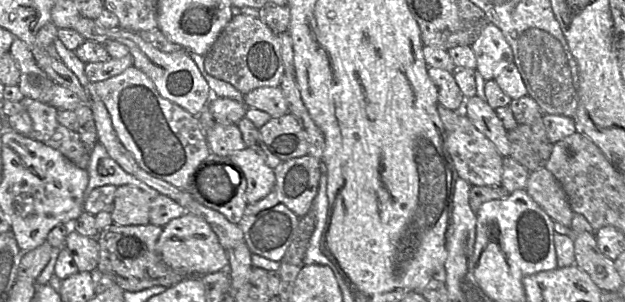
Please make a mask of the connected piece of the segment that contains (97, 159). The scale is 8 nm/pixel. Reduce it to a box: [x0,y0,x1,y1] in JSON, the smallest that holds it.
[80,142,159,201]

